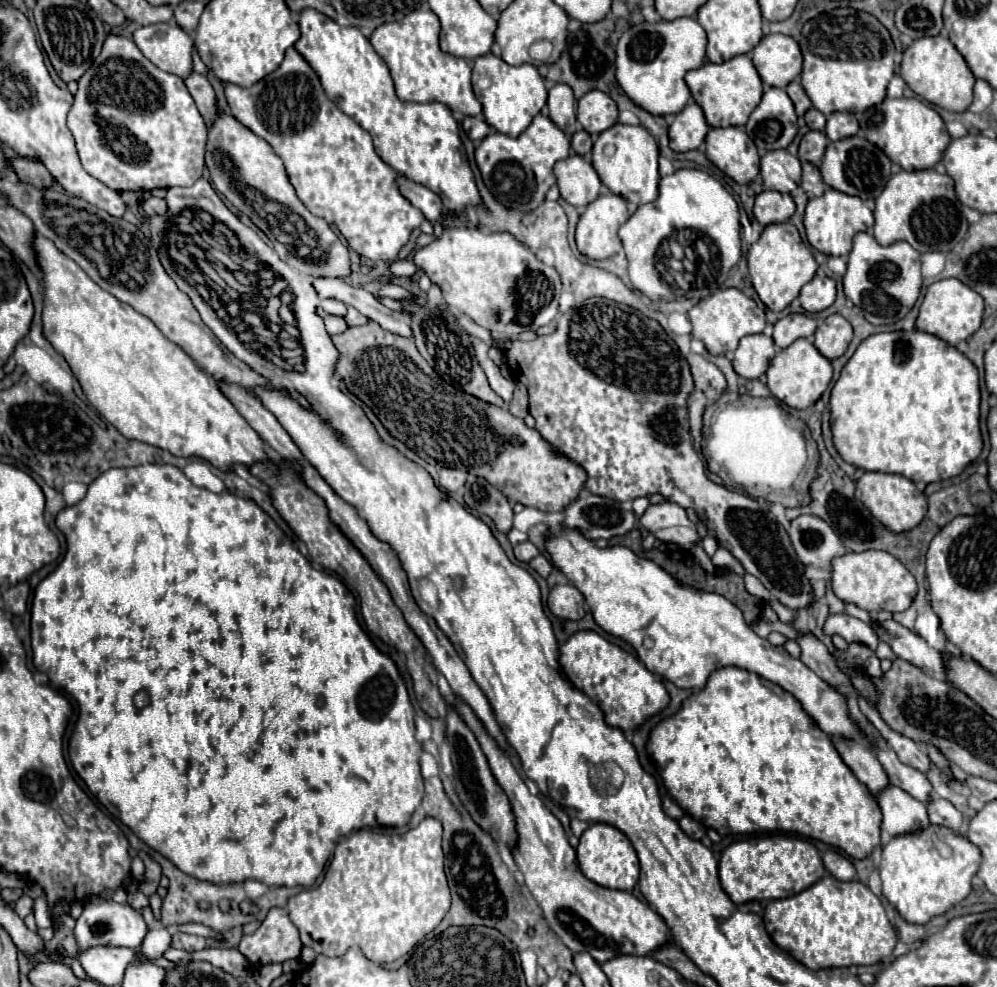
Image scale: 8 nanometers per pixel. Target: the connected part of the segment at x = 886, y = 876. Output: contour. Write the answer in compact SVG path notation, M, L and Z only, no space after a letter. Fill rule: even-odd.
M929 824L919 832L907 832L891 838L883 846L879 874L883 882L883 898L899 910L911 924L925 924L933 916L945 914L971 892L971 878L979 870L981 852L965 836L951 828Z

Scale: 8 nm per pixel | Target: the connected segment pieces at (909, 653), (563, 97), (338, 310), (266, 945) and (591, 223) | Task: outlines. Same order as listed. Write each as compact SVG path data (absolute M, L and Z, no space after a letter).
M887 620L879 624L881 624L881 630L877 632L879 640L887 642L893 648L897 658L907 660L917 668L927 668L935 674L945 672L945 654L929 648L921 636L897 624L895 620Z
M555 84L549 90L549 98L547 98L547 108L549 108L549 118L567 134L571 136L577 128L577 120L575 120L575 96L573 90L567 84Z
M323 300L321 306L327 314L333 314L333 316L345 316L347 314L347 306L339 300Z
M271 908L267 918L261 922L261 926L253 934L243 936L239 944L239 952L253 966L265 966L273 962L299 958L301 946L303 944L299 940L299 930L289 920L287 910Z
M601 182L600 193L597 200L593 200L587 210L581 214L579 224L577 224L577 234L575 234L575 242L577 242L577 250L593 260L605 260L615 256L621 250L621 240L617 236L617 230L621 224L625 224L629 218L627 212L627 202L613 194L603 182Z

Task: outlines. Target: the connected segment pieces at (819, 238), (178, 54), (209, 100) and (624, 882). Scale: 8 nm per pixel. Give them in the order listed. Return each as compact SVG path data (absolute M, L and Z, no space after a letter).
M827 188L823 196L811 198L805 210L805 230L807 240L813 248L827 256L847 256L851 252L851 242L857 232L869 230L873 226L873 212L857 196L847 196L839 190Z
M165 22L137 28L133 42L157 68L179 78L187 78L193 72L193 36L177 24Z
M193 72L187 80L185 80L185 86L189 90L189 94L193 96L201 116L213 124L219 116L219 108L217 108L217 98L215 98L215 92L213 92L213 86L209 84L209 80L197 72Z
M591 824L583 832L577 844L577 862L583 876L605 888L631 892L639 880L639 860L629 838L609 824Z

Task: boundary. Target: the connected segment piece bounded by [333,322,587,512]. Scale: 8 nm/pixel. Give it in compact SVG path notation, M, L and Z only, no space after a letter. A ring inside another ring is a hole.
M369 322L365 326L353 326L345 334L333 336L333 344L341 354L335 374L345 380L353 394L371 406L391 436L405 442L425 462L433 466L459 468L481 476L499 488L511 504L521 502L525 506L539 508L541 512L563 512L563 508L567 508L571 500L577 500L585 490L583 480L587 480L587 474L583 468L579 468L579 464L571 464L567 456L555 452L555 448L551 448L551 444L547 444L547 440L543 440L535 428L527 428L525 422L515 418L505 406L493 406L475 396L469 396L467 402L467 394L463 390L447 388L437 372L417 352L411 338L387 332L379 324Z

